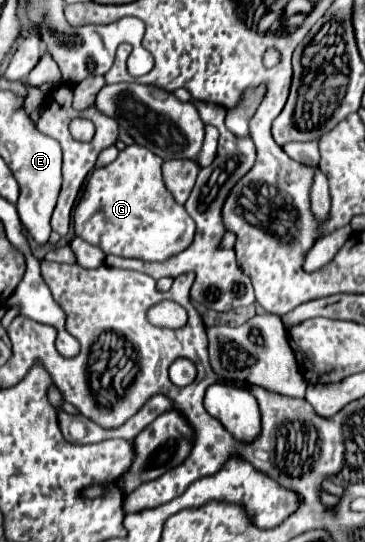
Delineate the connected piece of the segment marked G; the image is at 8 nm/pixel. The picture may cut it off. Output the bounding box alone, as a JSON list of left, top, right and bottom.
[73,144,195,262]

